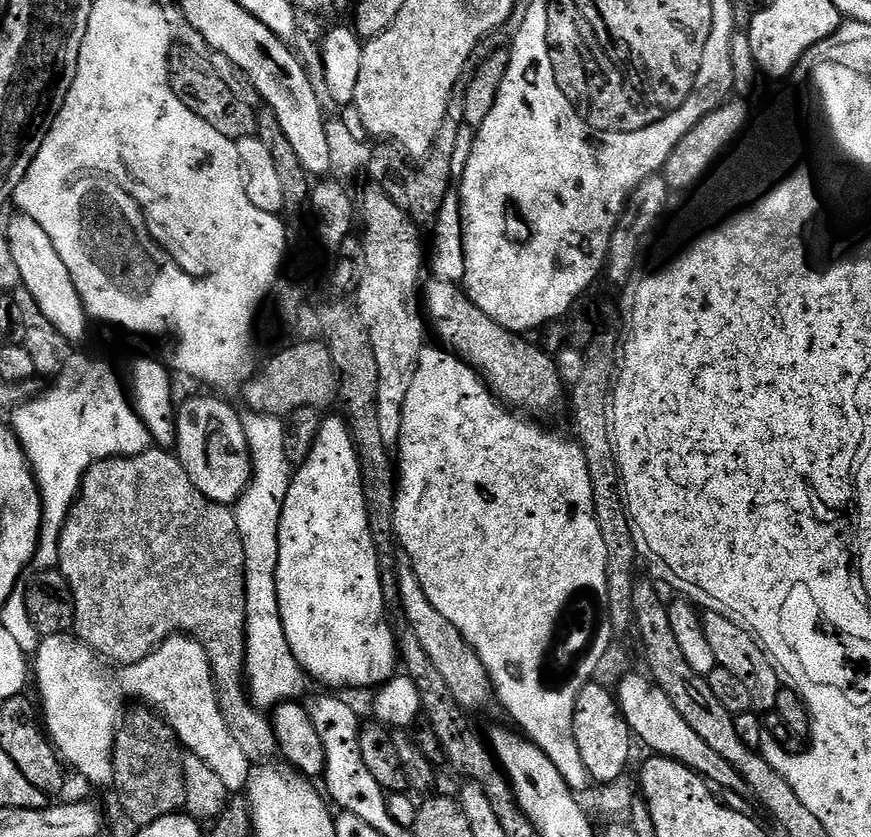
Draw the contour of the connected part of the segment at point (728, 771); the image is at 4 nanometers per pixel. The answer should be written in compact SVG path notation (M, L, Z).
M625 675L618 685L618 703L620 715L626 718L626 722L632 728L633 737L639 743L641 740L649 748L649 753L665 756L686 765L691 772L698 773L709 785L717 789L725 788L736 796L749 795L746 782L740 777L738 770L734 770L734 766L730 766L730 762L726 762L722 754L710 750L710 746L706 746L706 742L702 742L702 738L698 738L698 734L694 734L694 730L686 726L686 718L682 718L678 710L674 710L674 702L670 702L670 698L666 698L662 689L653 684L647 675Z

